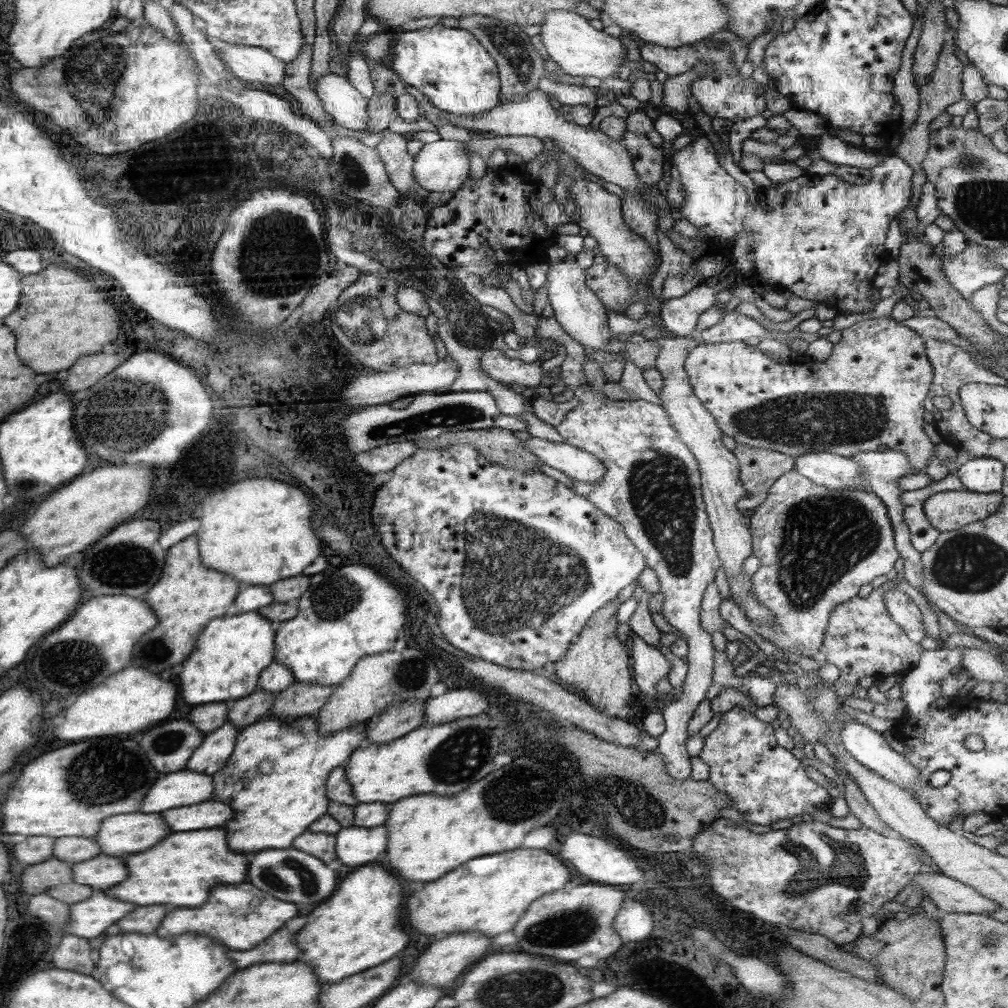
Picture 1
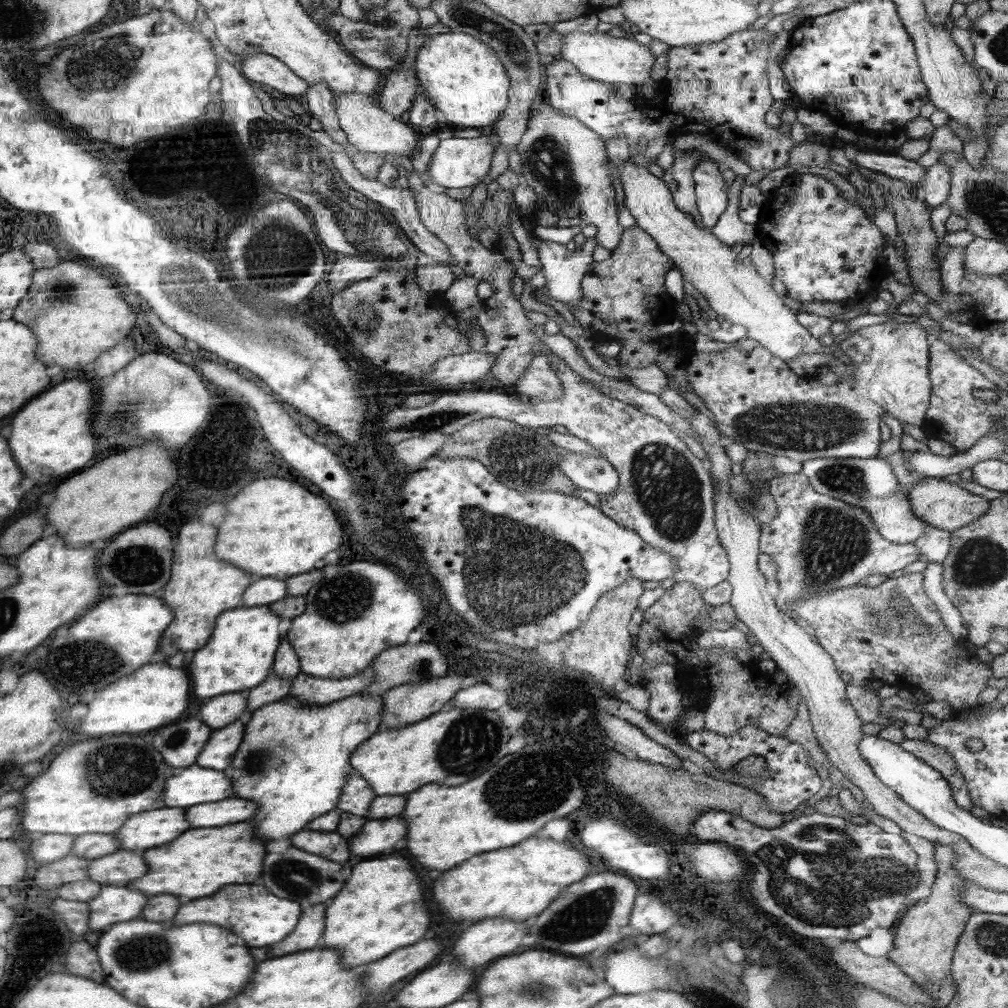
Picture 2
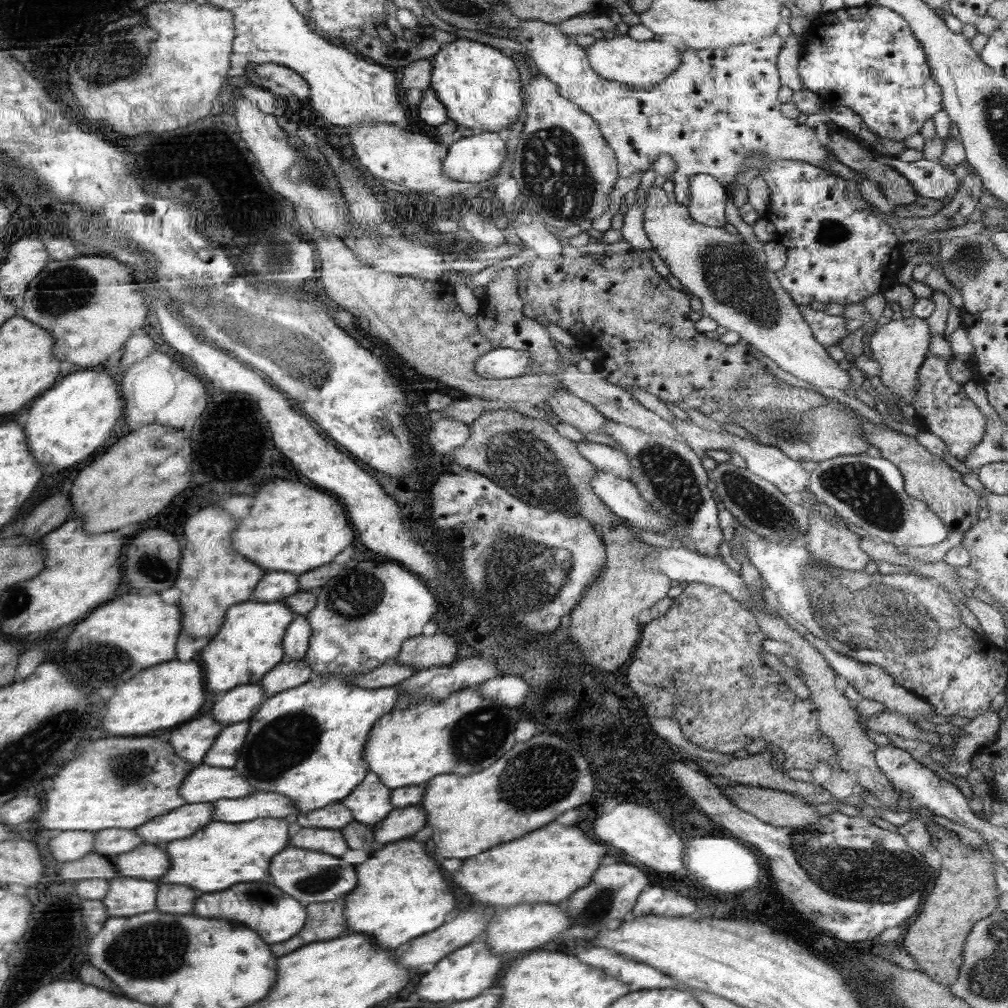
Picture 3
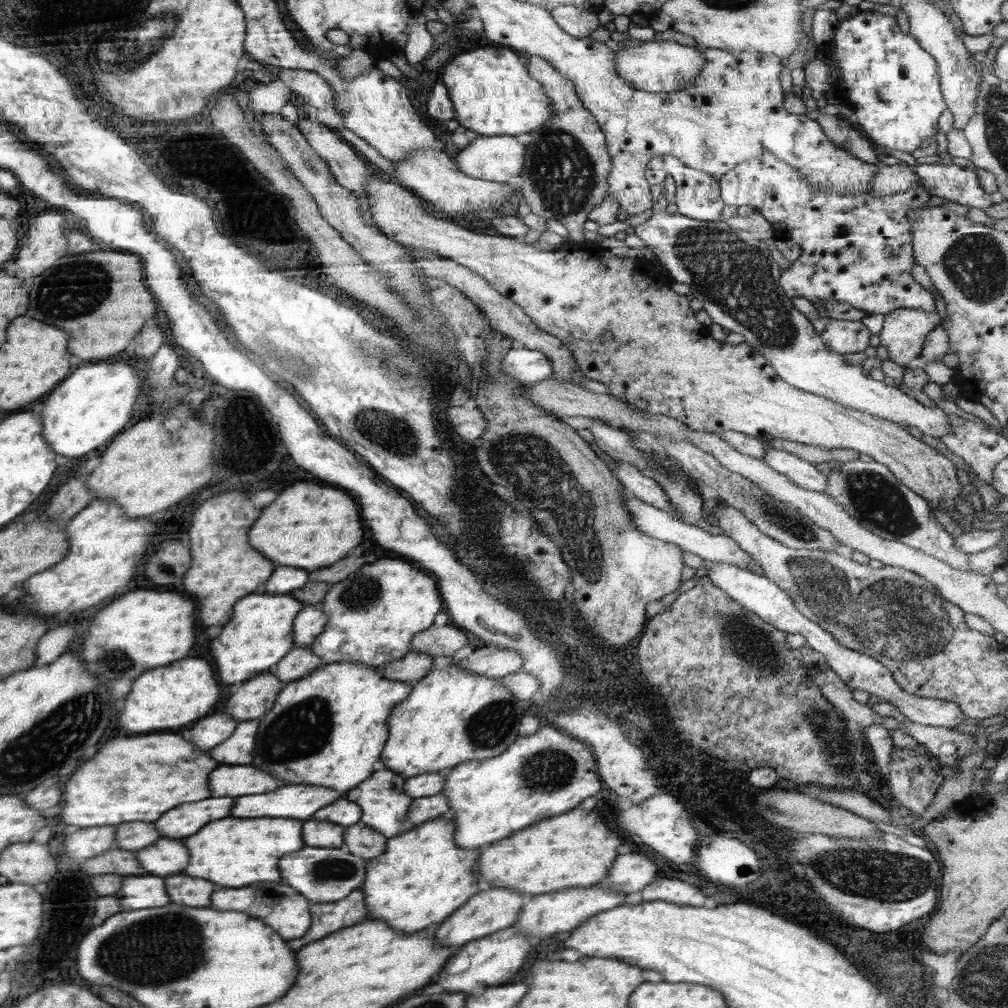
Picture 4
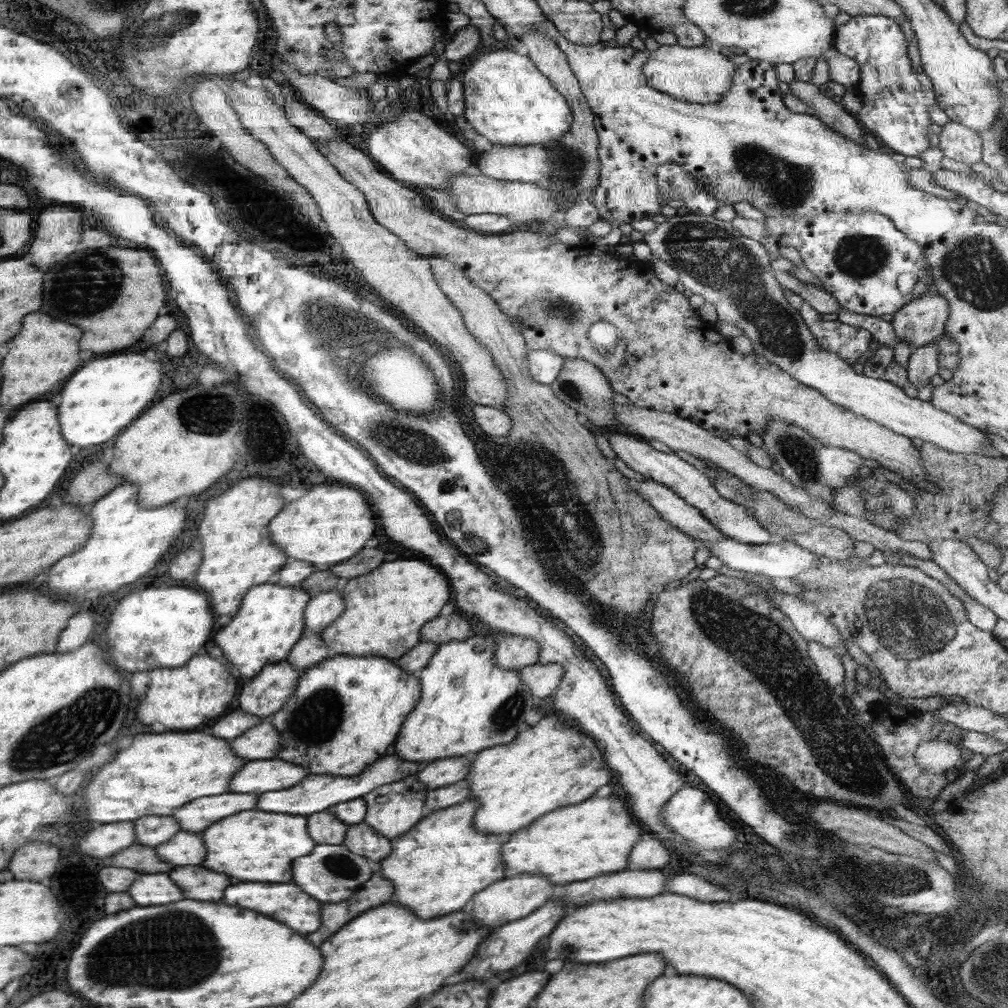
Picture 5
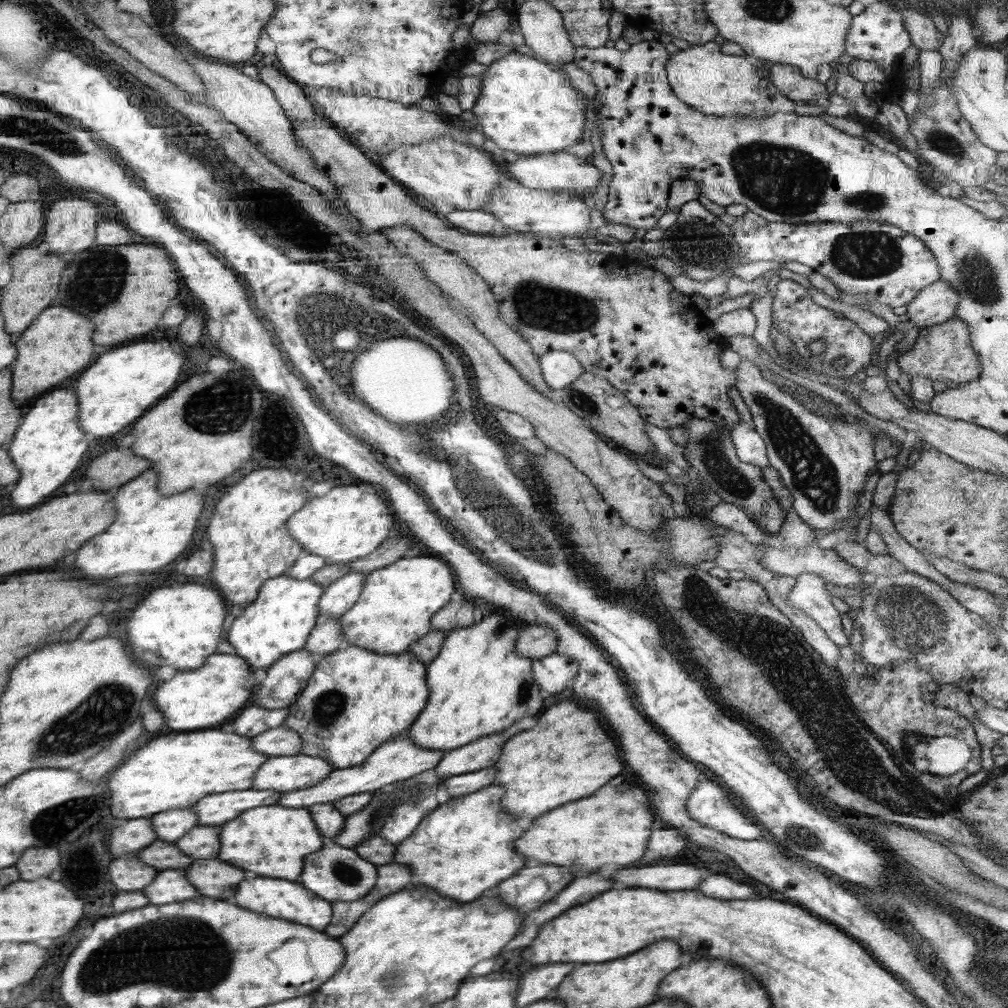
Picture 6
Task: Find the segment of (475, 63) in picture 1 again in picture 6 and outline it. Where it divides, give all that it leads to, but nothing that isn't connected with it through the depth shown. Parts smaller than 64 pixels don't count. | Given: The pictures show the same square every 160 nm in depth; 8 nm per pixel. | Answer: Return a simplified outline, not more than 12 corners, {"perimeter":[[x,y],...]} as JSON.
{"perimeter":[[517,51],[488,66],[471,110],[502,150],[580,142],[586,99]]}

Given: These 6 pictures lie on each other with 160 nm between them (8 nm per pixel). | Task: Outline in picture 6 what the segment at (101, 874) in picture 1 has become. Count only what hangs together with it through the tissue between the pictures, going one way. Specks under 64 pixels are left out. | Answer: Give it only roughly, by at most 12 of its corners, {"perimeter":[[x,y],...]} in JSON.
{"perimeter":[[196,826],[178,848],[192,858],[216,858],[220,826]]}

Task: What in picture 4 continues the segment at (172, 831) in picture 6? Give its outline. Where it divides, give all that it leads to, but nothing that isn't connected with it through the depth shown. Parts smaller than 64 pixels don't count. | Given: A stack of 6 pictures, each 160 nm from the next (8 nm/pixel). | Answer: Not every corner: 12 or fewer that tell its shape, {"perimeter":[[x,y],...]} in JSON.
{"perimeter":[[128,822],[116,830],[116,846],[140,850],[160,840],[152,822]]}

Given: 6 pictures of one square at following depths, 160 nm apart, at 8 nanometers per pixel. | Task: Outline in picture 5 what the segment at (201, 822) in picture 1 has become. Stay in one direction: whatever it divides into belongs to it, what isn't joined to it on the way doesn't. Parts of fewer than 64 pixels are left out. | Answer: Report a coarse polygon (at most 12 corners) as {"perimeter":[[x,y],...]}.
{"perimeter":[[394,753],[356,777],[310,773],[258,810],[308,816],[416,775]]}

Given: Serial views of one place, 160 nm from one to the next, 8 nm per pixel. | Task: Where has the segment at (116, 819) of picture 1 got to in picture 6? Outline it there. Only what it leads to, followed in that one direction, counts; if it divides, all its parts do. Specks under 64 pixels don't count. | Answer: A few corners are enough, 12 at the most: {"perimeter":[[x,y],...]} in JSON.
{"perimeter":[[240,790],[202,798],[200,824],[224,824],[244,810],[272,806],[274,790]]}

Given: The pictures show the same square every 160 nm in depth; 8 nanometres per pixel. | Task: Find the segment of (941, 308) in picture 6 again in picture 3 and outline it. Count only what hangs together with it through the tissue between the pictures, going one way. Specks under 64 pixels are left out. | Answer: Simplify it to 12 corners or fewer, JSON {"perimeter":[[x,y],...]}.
{"perimeter":[[883,320],[868,346],[893,399],[913,401],[930,327]]}

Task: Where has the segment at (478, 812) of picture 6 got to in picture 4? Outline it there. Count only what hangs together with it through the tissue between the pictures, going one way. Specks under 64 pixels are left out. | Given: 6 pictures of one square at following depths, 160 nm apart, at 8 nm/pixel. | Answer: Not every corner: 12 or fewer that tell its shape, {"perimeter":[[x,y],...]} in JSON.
{"perimeter":[[442,816],[367,859],[368,914],[404,934],[479,892]]}

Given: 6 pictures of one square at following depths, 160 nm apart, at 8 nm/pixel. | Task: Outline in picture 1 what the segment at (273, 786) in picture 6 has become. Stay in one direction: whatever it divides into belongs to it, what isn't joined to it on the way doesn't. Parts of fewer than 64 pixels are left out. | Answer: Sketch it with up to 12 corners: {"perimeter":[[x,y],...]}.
{"perimeter":[[183,769],[152,786],[140,812],[212,798],[212,776]]}

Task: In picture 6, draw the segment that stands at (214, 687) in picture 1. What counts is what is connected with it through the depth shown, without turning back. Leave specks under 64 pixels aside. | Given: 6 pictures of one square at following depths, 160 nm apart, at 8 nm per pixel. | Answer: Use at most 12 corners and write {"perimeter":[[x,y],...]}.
{"perimeter":[[268,579],[226,640],[263,673],[305,648],[325,589]]}

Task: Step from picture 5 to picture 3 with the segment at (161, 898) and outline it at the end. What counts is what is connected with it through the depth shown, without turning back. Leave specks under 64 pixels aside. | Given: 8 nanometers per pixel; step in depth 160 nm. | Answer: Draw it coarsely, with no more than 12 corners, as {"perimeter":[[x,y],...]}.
{"perimeter":[[114,878],[104,898],[109,917],[156,910],[158,884]]}

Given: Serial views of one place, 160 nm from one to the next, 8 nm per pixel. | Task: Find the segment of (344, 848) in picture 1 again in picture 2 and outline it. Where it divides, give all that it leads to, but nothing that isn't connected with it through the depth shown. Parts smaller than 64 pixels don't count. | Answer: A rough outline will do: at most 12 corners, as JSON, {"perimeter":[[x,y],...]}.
{"perimeter":[[400,815],[367,820],[349,838],[356,856],[390,854],[406,836]]}

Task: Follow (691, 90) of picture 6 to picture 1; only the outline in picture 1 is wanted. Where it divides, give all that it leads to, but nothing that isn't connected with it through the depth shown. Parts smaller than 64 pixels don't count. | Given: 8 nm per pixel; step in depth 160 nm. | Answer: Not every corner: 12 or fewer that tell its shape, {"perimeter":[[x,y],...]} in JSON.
{"perimeter":[[574,12],[538,25],[564,74],[619,75],[624,44]]}

